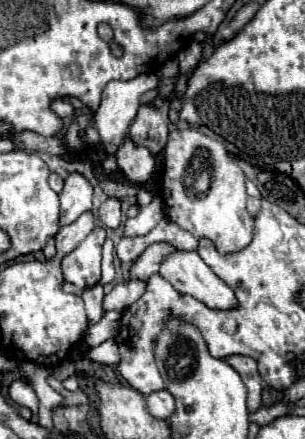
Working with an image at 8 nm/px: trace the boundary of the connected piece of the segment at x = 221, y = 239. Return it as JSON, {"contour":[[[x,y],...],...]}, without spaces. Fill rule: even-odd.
{"contour":[[[196,127],[176,128],[170,132],[164,150],[162,200],[166,216],[188,230],[194,238],[208,238],[220,254],[246,248],[254,236],[254,218],[246,210],[244,172],[228,156],[220,138],[208,138]]]}

